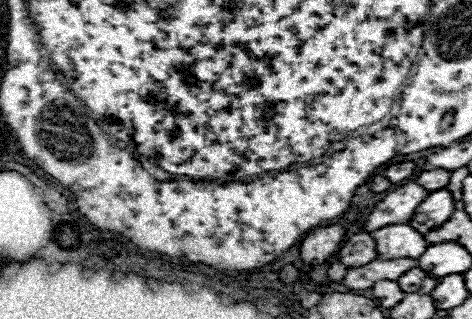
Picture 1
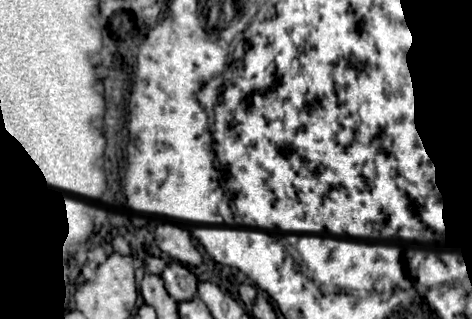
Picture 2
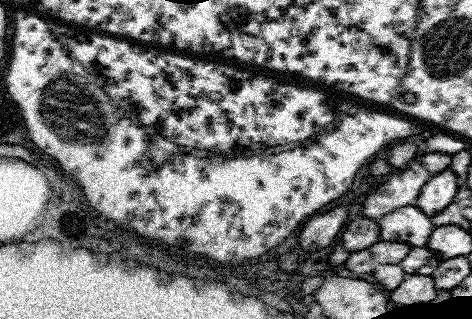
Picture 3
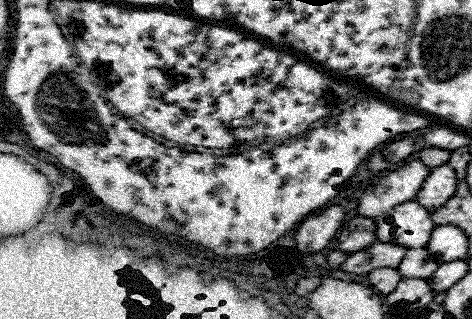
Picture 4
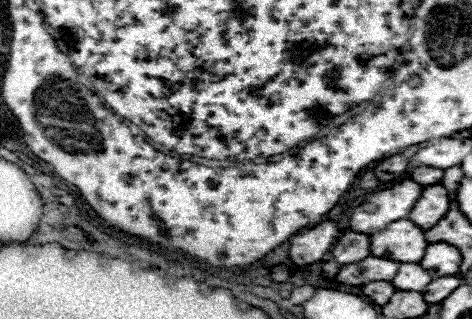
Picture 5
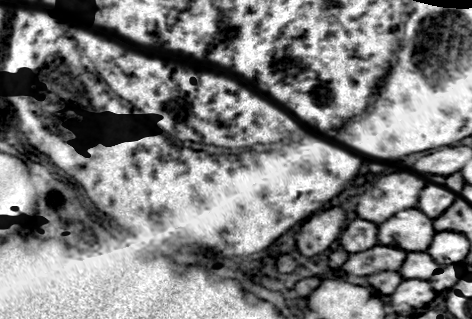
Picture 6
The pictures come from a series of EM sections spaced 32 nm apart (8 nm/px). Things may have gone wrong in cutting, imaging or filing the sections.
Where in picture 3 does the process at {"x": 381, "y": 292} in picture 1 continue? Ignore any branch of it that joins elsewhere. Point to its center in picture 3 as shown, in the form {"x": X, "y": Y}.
{"x": 390, "y": 276}

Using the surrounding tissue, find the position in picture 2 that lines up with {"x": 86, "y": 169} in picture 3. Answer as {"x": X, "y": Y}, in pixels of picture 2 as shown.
{"x": 177, "y": 25}

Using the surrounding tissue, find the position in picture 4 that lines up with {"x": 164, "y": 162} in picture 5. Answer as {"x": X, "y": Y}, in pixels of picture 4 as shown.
{"x": 168, "y": 150}

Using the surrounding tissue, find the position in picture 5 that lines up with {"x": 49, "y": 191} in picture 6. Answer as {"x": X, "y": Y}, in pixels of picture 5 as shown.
{"x": 51, "y": 196}

